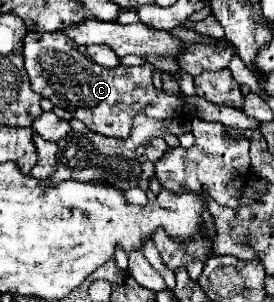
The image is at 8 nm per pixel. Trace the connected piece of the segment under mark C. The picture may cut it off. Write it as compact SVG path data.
M27 32L23 40L23 58L31 88L39 96L69 110L89 130L103 136L127 138L133 118L143 112L147 102L181 102L177 96L155 90L151 64L107 70L95 64L87 56L87 48L75 44L65 32Z

